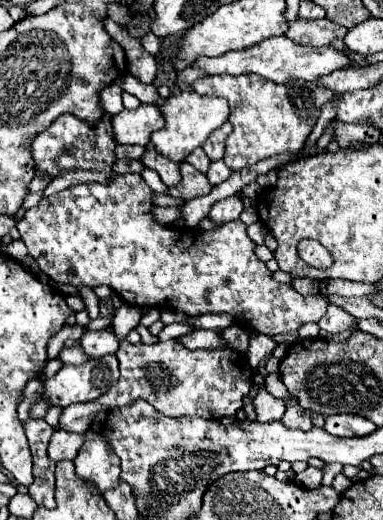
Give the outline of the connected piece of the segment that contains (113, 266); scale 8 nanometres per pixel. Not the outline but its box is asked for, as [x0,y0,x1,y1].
[17,175,327,335]

